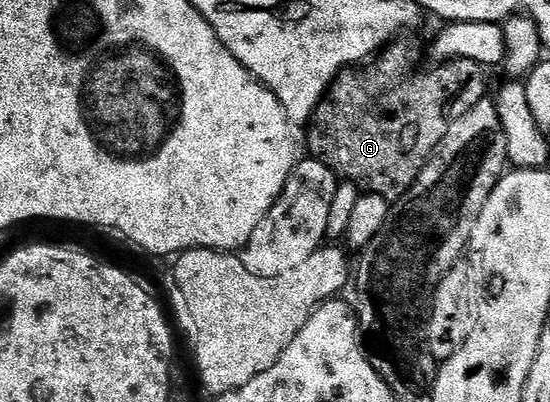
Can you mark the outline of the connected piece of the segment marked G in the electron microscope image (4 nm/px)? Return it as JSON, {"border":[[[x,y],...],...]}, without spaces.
{"border":[[[403,40],[392,41],[370,63],[344,69],[315,109],[306,130],[307,145],[314,160],[334,169],[342,180],[353,182],[363,193],[381,195],[392,203],[400,201],[415,186],[421,171],[439,152],[445,135],[449,135],[449,127],[469,115],[488,96],[488,70],[484,66],[456,59],[440,64],[439,73],[415,73],[419,53],[413,42]]]}

